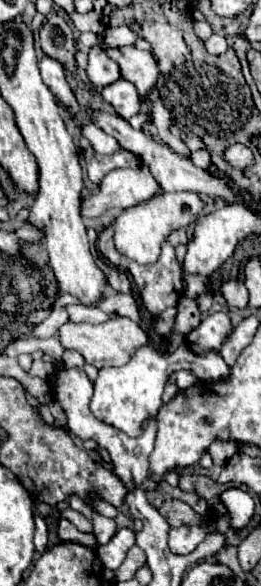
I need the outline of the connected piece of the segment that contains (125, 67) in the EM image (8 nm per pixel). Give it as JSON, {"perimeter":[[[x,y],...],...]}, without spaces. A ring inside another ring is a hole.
{"perimeter":[[[128,45],[120,49],[108,49],[106,53],[112,61],[118,63],[120,75],[136,85],[142,99],[154,89],[158,79],[158,63],[150,51],[140,51]]]}

